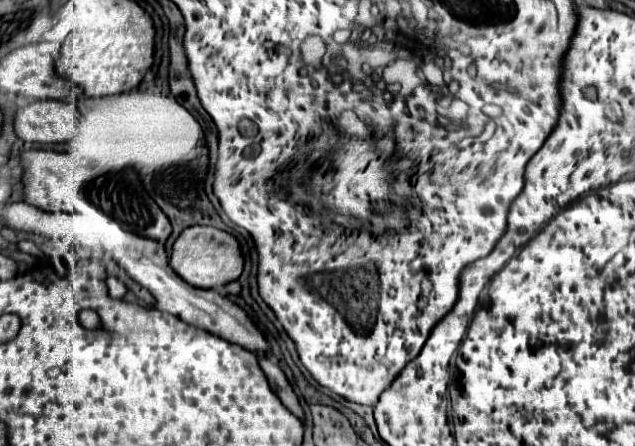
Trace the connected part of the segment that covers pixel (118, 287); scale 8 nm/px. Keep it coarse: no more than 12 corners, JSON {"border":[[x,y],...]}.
{"border":[[108,275],[108,293],[116,299],[126,295],[126,285]]}

